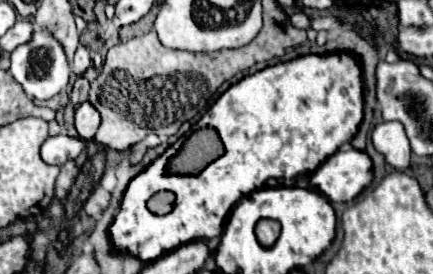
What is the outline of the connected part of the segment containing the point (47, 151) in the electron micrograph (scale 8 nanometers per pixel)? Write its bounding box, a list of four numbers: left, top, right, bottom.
[40,133,86,165]

